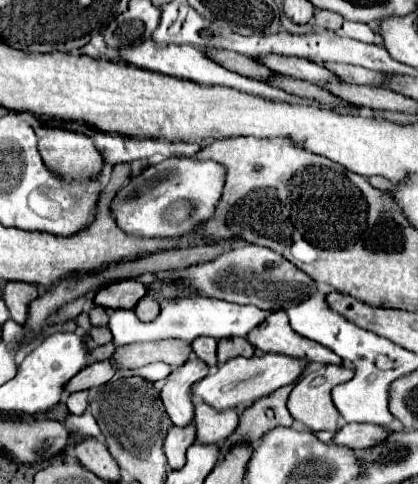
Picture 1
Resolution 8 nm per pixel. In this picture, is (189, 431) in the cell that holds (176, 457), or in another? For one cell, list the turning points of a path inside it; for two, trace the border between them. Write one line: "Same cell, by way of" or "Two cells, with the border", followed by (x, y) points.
Same cell, by way of (184, 444)

